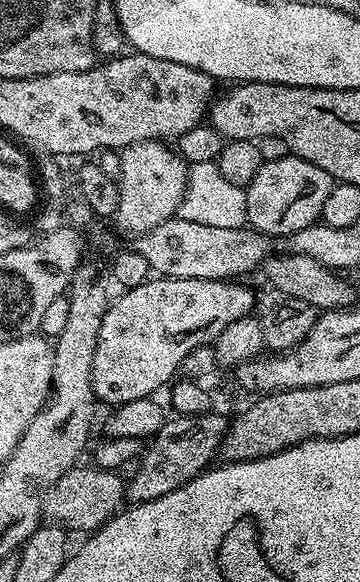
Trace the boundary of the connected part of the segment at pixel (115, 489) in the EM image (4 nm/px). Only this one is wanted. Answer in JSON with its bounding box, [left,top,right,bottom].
[43,464,125,532]

